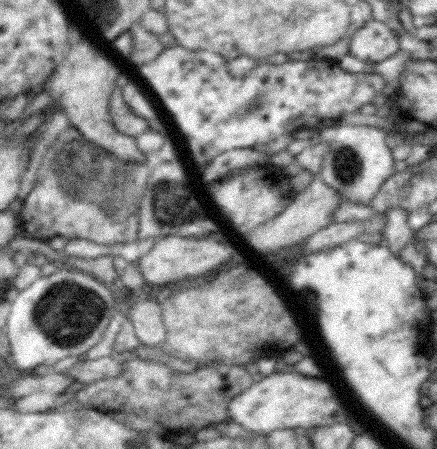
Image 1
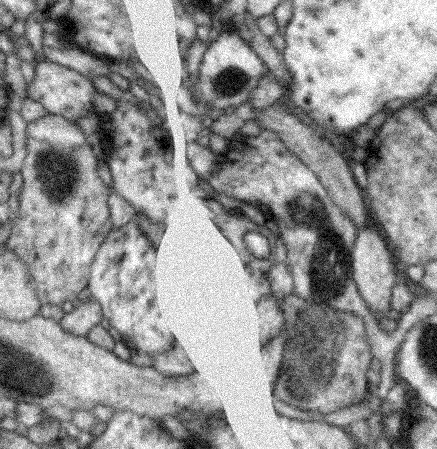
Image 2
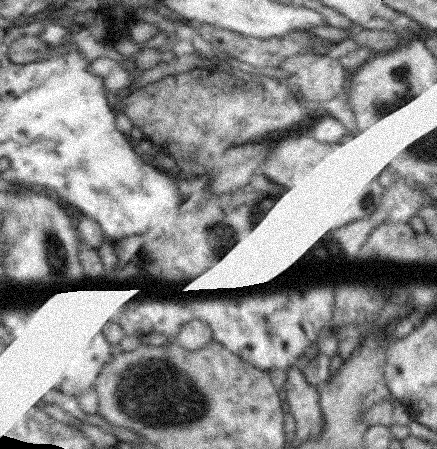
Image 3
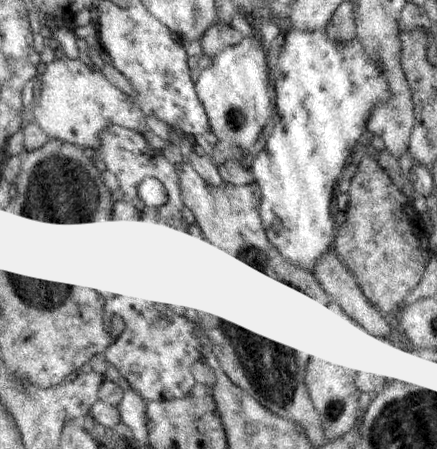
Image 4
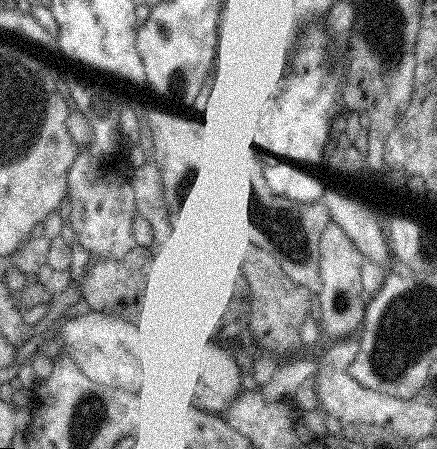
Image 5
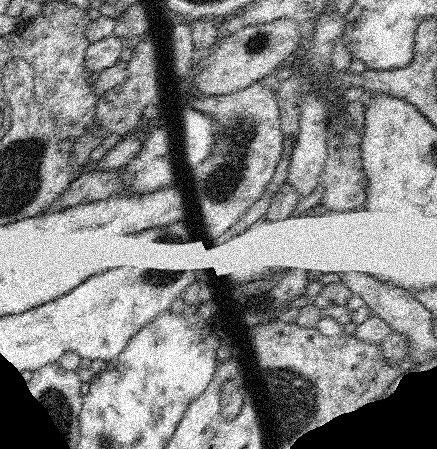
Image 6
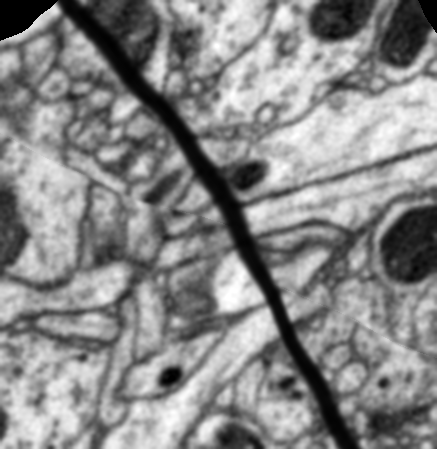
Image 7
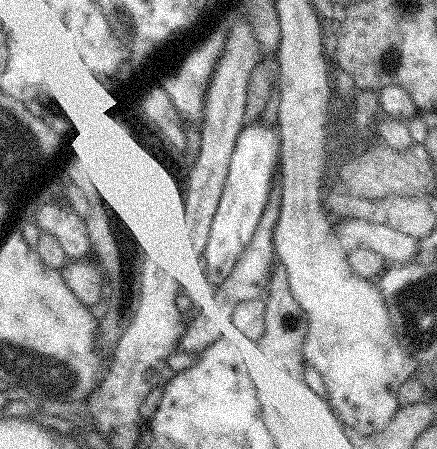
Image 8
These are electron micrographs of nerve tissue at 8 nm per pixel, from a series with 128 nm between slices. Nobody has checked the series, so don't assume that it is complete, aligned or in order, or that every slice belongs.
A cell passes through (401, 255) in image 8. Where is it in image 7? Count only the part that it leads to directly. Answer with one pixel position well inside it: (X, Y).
(246, 389)

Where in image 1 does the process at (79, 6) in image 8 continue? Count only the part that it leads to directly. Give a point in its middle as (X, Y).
(374, 42)

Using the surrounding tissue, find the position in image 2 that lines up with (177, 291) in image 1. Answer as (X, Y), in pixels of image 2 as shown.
(397, 252)

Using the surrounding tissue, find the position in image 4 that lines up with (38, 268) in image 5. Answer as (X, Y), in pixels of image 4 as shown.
(90, 398)

